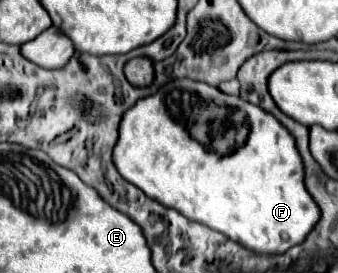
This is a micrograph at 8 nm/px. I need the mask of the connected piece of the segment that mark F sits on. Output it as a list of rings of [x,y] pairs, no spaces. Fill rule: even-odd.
[[[180,78],[180,80],[168,82],[156,94],[138,100],[124,114],[124,118],[120,122],[120,138],[118,138],[118,144],[114,148],[114,164],[116,164],[118,172],[124,176],[124,180],[128,180],[134,186],[138,186],[140,190],[144,190],[150,198],[158,200],[160,204],[164,204],[168,208],[174,208],[174,210],[182,212],[188,220],[206,224],[208,228],[212,228],[216,232],[222,232],[224,236],[228,236],[230,240],[236,240],[238,244],[244,244],[244,248],[248,248],[252,252],[260,252],[260,254],[284,254],[288,248],[292,248],[296,244],[302,244],[304,238],[308,236],[308,232],[312,232],[312,228],[320,220],[320,208],[314,202],[314,198],[310,196],[310,192],[304,188],[304,162],[302,162],[300,152],[296,152],[296,140],[292,140],[290,132],[270,112],[264,112],[260,106],[248,104],[246,100],[240,100],[240,96],[224,94],[218,88],[212,88],[212,86],[204,84],[204,82],[194,82],[190,78]],[[192,102],[206,102],[208,104],[208,116],[198,114],[192,108]]]

